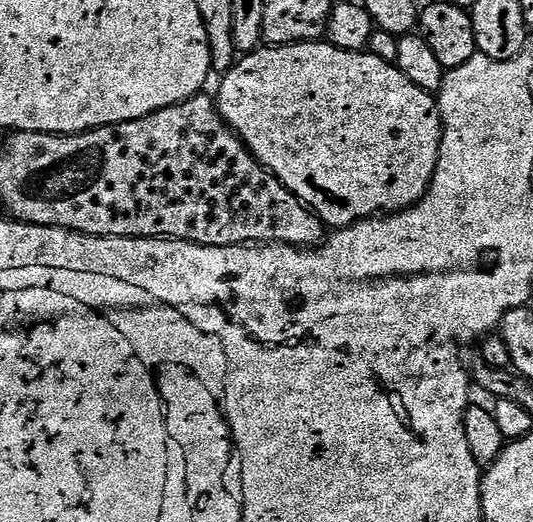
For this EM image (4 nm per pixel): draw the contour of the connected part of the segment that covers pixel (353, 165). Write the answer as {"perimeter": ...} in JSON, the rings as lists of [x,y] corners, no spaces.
{"perimeter":[[[315,40],[294,42],[291,46],[266,46],[253,50],[251,54],[243,54],[221,78],[216,101],[222,119],[254,153],[254,159],[277,176],[280,184],[284,184],[284,188],[291,190],[302,203],[309,206],[327,227],[351,226],[353,222],[363,222],[365,218],[407,210],[422,201],[422,197],[426,195],[426,189],[430,187],[430,181],[438,168],[442,147],[442,117],[438,99],[424,88],[416,88],[416,84],[412,84],[412,80],[408,80],[408,76],[404,76],[404,72],[400,72],[395,63],[380,60],[380,56],[369,52],[336,48],[328,41]]]}

